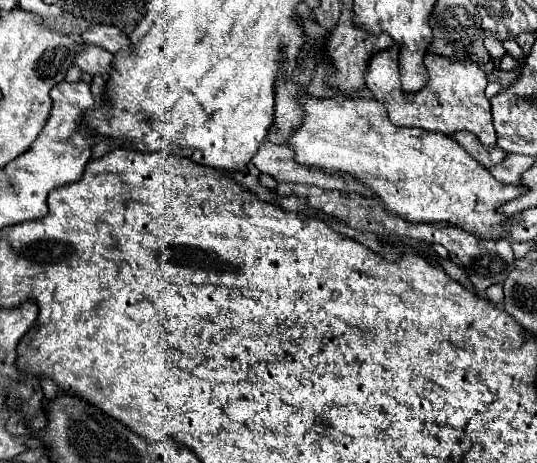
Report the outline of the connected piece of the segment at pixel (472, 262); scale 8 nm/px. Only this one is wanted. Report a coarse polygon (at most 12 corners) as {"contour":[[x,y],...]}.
{"contour":[[408,223],[394,231],[458,255],[478,293],[514,265],[508,239],[478,241],[460,227]]}

